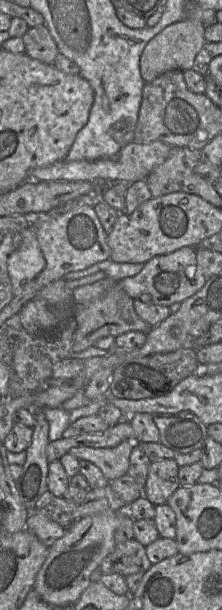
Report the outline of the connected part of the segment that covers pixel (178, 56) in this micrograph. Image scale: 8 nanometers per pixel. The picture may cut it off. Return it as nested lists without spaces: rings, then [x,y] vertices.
[[[183,19],[165,27],[145,46],[140,57],[140,73],[145,82],[170,70],[191,69],[196,55],[206,42],[206,25],[195,19]]]

